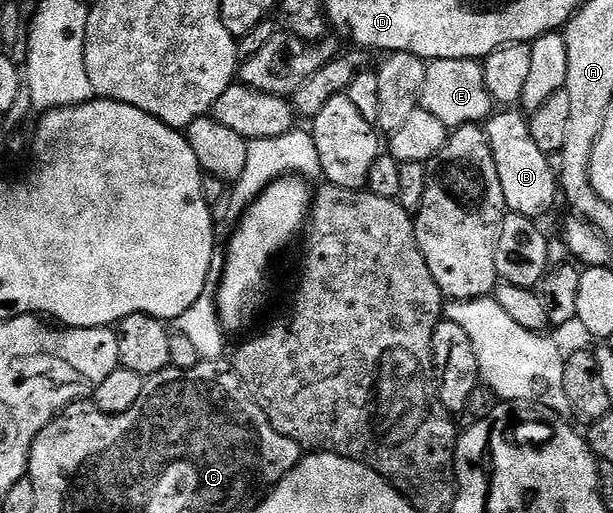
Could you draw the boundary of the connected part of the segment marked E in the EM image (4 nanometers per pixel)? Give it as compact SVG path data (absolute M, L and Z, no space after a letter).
M433 58L426 65L426 84L422 84L419 109L430 112L437 120L442 120L446 128L480 124L494 114L494 99L487 90L484 67L474 58Z

